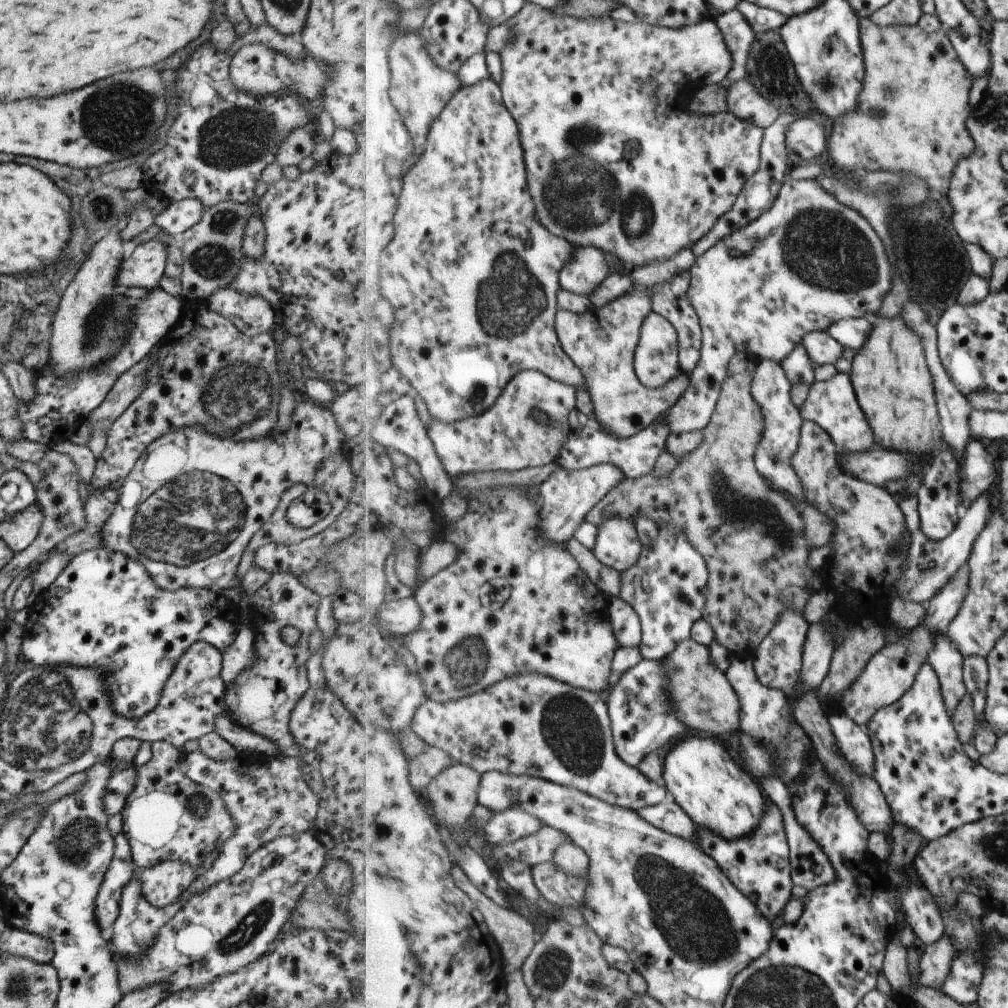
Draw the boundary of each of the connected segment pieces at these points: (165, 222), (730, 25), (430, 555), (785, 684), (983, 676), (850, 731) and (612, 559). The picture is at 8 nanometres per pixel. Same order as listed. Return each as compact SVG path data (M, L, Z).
M197 198L166 202L161 212L154 216L154 224L167 232L170 240L175 240L181 233L199 222L204 209Z
M737 9L722 15L716 23L733 54L732 71L729 72L728 78L733 82L745 79L749 52L755 43L757 33Z
M448 540L434 541L427 551L420 554L420 582L439 573L459 558L460 549Z
M787 608L781 614L779 622L773 626L773 631L764 639L764 643L758 649L754 668L759 681L763 686L773 689L782 689L786 694L791 694L801 680L801 668L803 668L803 650L805 649L806 639L811 624L799 614L797 610Z
M964 656L964 682L973 696L977 716L983 715L988 696L989 668L988 660L981 656Z
M844 712L829 717L837 746L845 760L857 768L859 774L873 776L876 768L876 753L873 752L873 742L866 727L857 725Z
M630 516L609 518L605 524L597 524L597 528L599 536L591 552L605 566L622 572L639 562L644 545Z

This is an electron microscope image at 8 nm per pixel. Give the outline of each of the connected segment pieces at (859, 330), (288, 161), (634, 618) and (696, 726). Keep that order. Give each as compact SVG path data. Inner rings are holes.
M867 316L845 318L839 320L836 324L831 324L827 328L827 332L837 341L840 341L844 347L859 352L873 332L872 318L867 318Z
M305 128L290 130L281 141L274 156L274 162L279 167L297 166L302 159L311 155L314 142Z
M611 597L610 618L613 632L621 648L639 648L642 644L642 624L635 608L619 597Z
M693 639L685 640L665 659L665 664L671 670L667 692L671 700L676 700L681 722L685 722L691 730L701 730L709 736L735 735L740 731L740 696L726 672L711 662L709 647Z

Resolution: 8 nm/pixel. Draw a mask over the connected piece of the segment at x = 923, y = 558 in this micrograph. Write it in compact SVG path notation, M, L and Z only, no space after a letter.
M987 491L979 496L979 499L974 501L968 510L962 512L959 527L944 540L931 540L923 533L917 495L911 494L905 502L901 502L900 506L904 510L905 521L912 537L912 546L909 549L909 566L905 568L904 578L896 584L896 593L902 600L928 606L931 598L937 596L951 582L957 570L968 565L971 552L973 552L973 544L979 538L979 534L985 530L994 512L991 506L991 492Z

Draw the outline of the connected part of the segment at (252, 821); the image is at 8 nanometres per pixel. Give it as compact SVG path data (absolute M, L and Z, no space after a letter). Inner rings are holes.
M194 751L181 756L179 769L194 784L219 794L235 828L233 836L221 846L211 866L201 876L196 876L189 888L181 892L178 900L185 900L193 892L203 891L234 876L257 848L278 837L307 833L311 822L315 822L318 798L303 781L299 763L293 758L237 754L228 762L215 762L205 754Z

